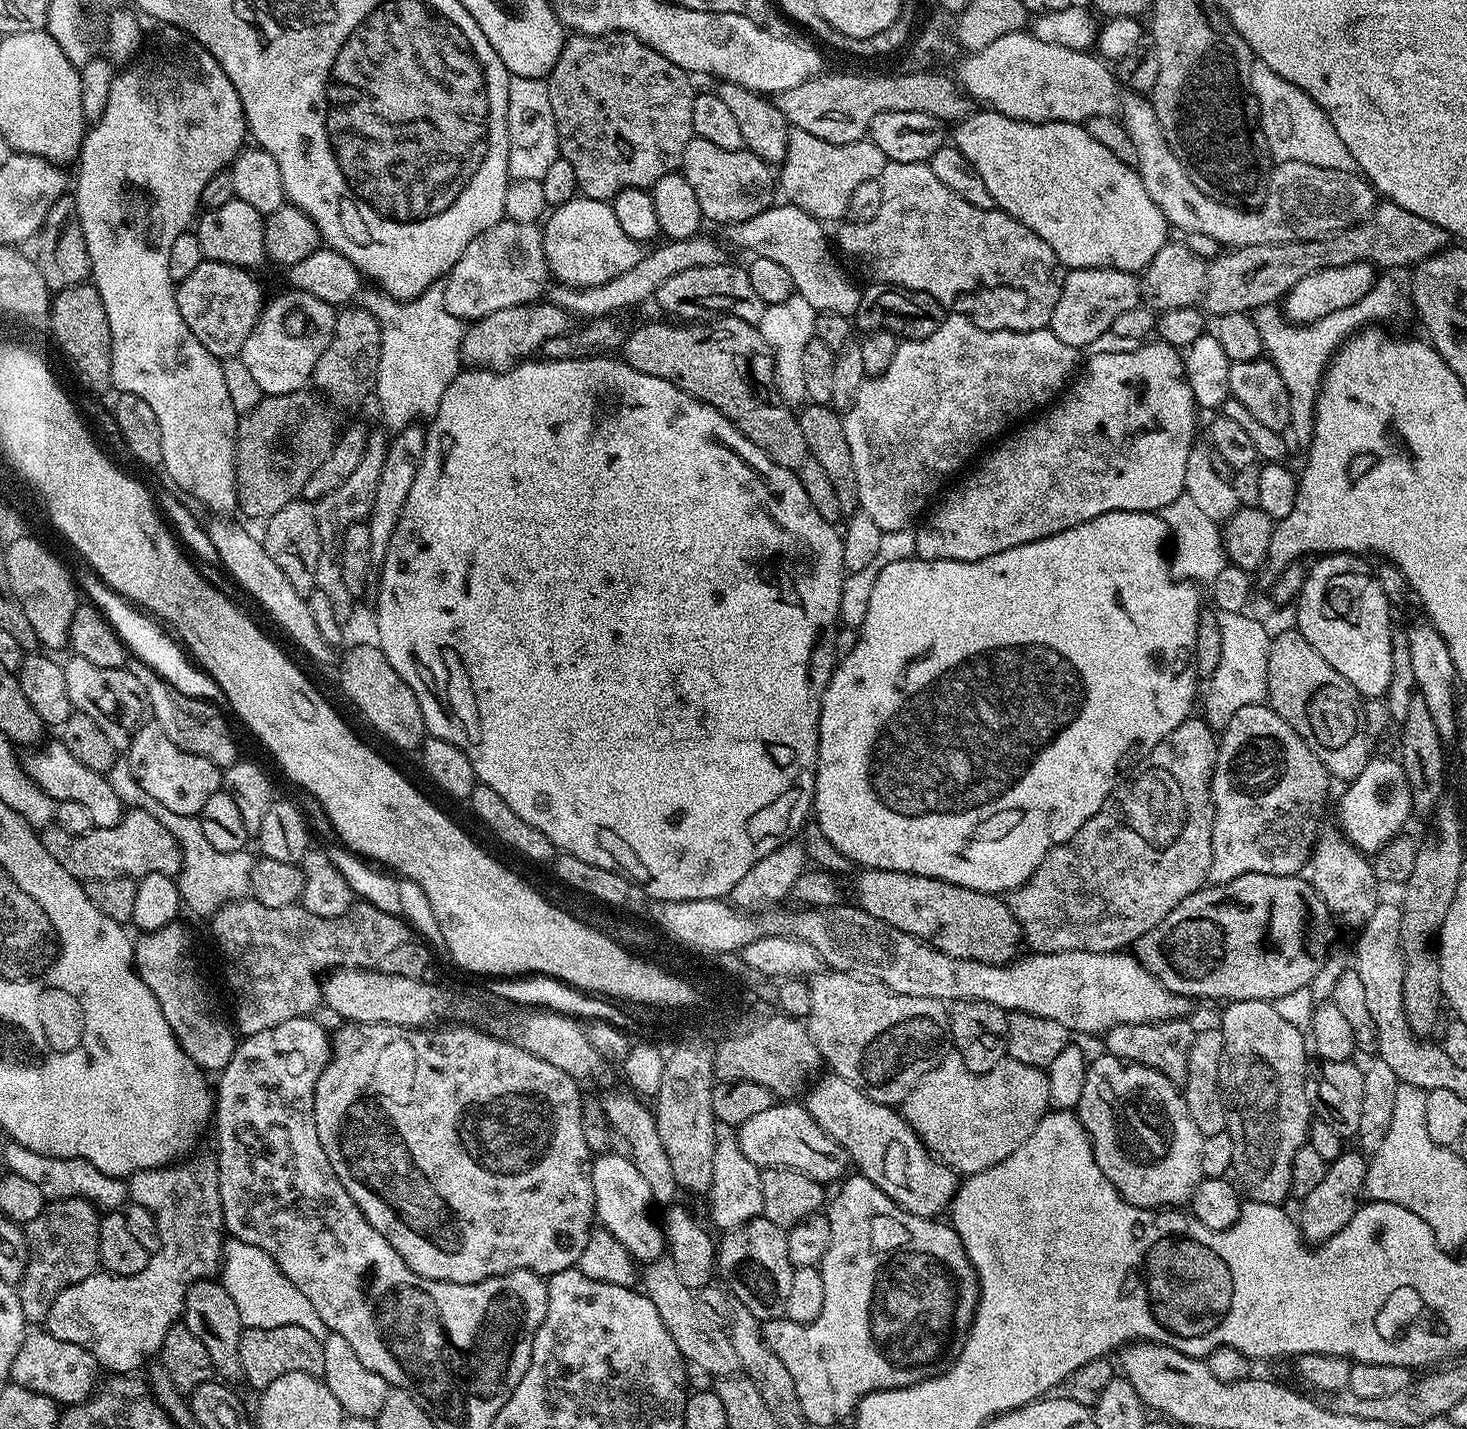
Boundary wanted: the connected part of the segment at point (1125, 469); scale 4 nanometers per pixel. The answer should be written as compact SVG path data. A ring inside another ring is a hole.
M1163 342L1152 343L1141 343L1140 348L1130 350L1130 354L1098 354L1087 357L1083 361L1078 375L1071 381L1070 387L1043 413L1045 416L1041 420L1029 419L1027 422L1021 423L1015 430L1009 431L995 445L997 448L989 454L985 464L978 465L957 488L949 487L947 489L949 492L944 504L938 505L936 509L933 507L927 513L927 516L929 515L928 521L921 528L915 529L916 556L922 560L981 560L982 558L990 558L990 554L1002 554L1002 550L1010 550L1014 546L1022 546L1026 542L1034 542L1047 536L1053 536L1055 532L1073 528L1082 522L1090 522L1090 518L1098 518L1102 514L1110 514L1118 510L1159 513L1161 509L1170 505L1170 502L1174 502L1176 498L1184 494L1186 458L1190 458L1190 450L1194 447L1192 435L1196 432L1196 415L1198 415L1196 399L1191 396L1188 390L1188 380L1184 377L1184 361L1181 353Z

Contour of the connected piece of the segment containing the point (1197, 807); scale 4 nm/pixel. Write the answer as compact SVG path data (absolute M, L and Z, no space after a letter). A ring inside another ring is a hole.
M1202 718L1185 720L1167 738L1158 742L1158 746L1154 746L1154 750L1150 750L1150 754L1136 765L1134 774L1132 774L1136 776L1129 775L1117 783L1112 795L1098 810L1098 814L1091 816L1082 826L1082 830L1078 830L1078 834L1074 834L1074 838L1052 848L1048 857L1040 863L1038 870L1029 880L1010 893L1006 900L1008 909L1012 911L1014 918L1020 924L1023 943L1027 947L1029 944L1032 947L1029 949L1033 953L1118 952L1127 949L1129 946L1135 945L1138 938L1142 938L1150 930L1154 930L1154 926L1158 926L1158 922L1162 922L1162 918L1166 918L1166 914L1170 914L1170 910L1174 910L1174 906L1178 906L1178 902L1182 902L1182 898L1186 898L1205 887L1212 861L1212 835L1214 834L1212 771L1216 765L1217 747L1217 733L1208 727L1207 722Z

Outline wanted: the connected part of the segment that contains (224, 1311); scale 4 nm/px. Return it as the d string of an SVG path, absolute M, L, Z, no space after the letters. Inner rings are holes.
M209 1278L194 1282L188 1288L188 1293L184 1299L184 1311L182 1322L206 1346L210 1353L212 1371L221 1381L229 1385L236 1386L244 1380L242 1370L242 1358L238 1358L238 1342L242 1325L238 1318L238 1309L234 1307L234 1301L230 1299L230 1294L226 1294L223 1283L219 1279Z

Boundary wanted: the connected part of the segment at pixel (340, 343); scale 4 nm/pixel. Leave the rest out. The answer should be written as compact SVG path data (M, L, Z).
M344 306L336 313L334 334L326 350L322 350L322 358L318 358L314 366L311 383L317 384L315 387L333 405L336 403L340 408L352 408L355 404L363 402L367 392L369 395L375 389L379 361L380 327L376 317L367 308Z

